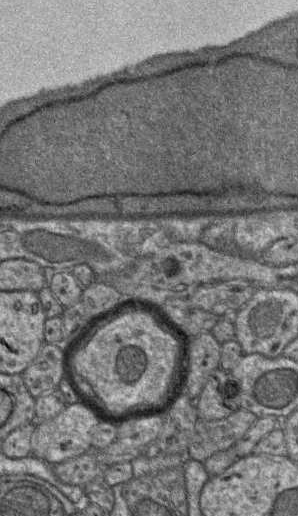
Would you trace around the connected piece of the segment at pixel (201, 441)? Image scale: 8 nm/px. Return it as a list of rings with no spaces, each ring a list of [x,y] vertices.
[[[237,409],[221,420],[197,420],[187,450],[190,459],[203,463],[215,453],[228,450],[254,425],[258,417]]]

